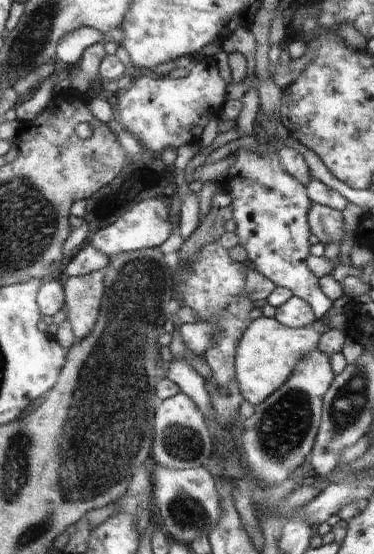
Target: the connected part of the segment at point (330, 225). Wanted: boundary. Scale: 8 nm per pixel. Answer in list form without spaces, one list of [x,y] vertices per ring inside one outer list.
[[[314,203],[309,211],[309,224],[311,233],[319,239],[324,246],[341,245],[345,237],[345,223],[339,210]]]

